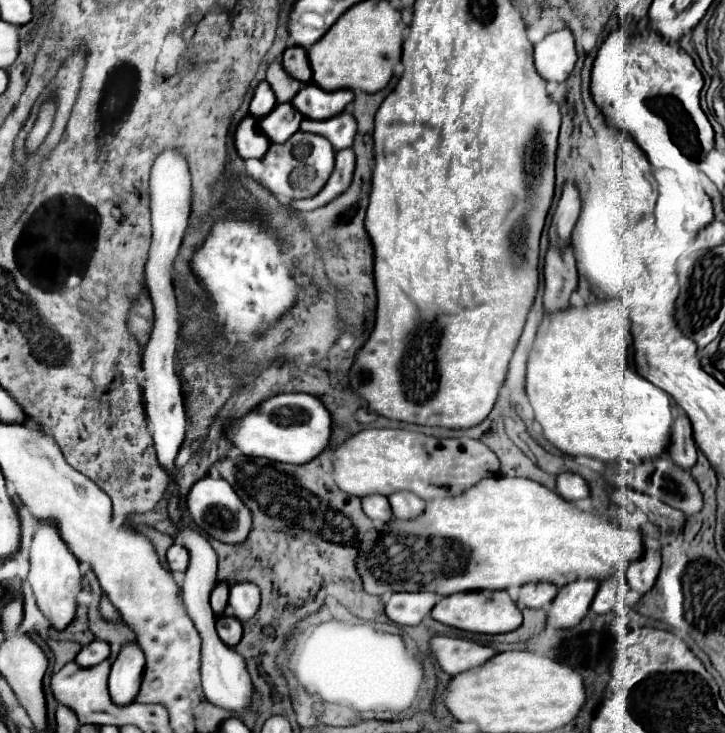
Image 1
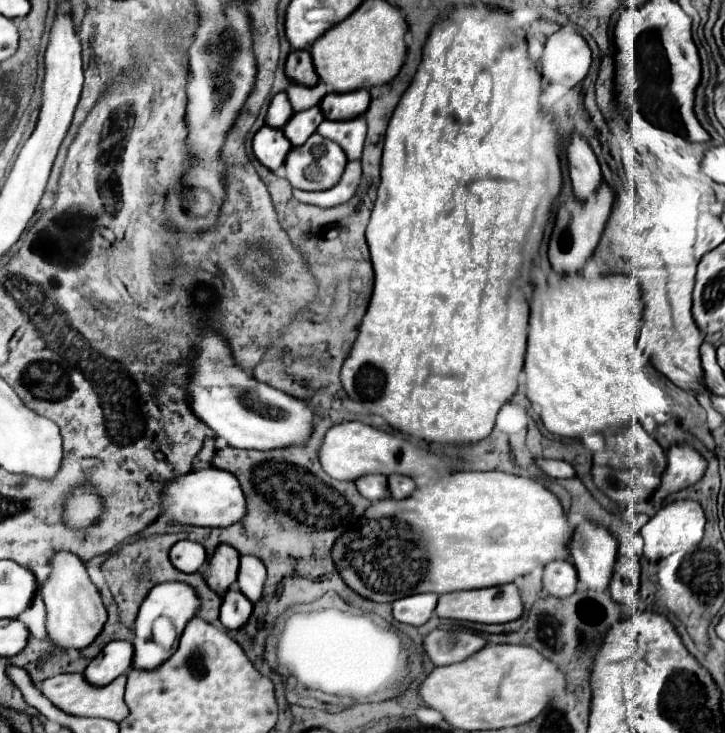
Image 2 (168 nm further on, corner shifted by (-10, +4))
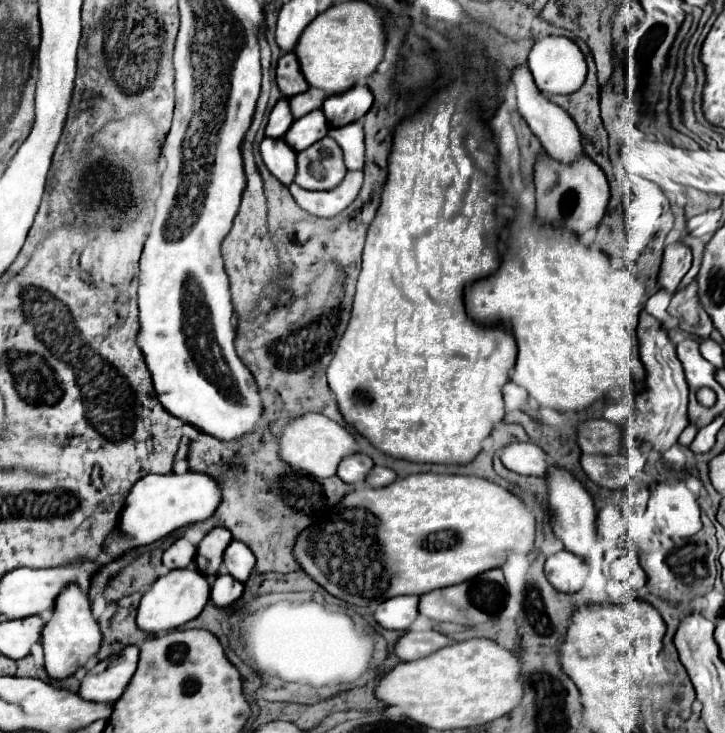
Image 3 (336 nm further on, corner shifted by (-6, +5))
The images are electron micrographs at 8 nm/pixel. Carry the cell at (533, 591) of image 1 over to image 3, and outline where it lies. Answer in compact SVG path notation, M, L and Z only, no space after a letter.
M561 550L547 558L545 574L551 586L555 586L555 590L571 594L583 586L587 576L587 566L583 566L583 562L575 558L575 554Z

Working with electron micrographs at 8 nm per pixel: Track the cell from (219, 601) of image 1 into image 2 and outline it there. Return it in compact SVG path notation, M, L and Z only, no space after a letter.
M219 545L215 553L209 559L209 571L205 575L205 581L209 587L217 589L219 595L225 595L227 587L237 579L237 569L239 569L239 553L227 545Z

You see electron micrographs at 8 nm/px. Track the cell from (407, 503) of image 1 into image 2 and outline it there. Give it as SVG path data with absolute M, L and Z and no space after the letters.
M389 475L387 483L389 483L391 497L395 499L405 499L415 491L415 481L407 475Z

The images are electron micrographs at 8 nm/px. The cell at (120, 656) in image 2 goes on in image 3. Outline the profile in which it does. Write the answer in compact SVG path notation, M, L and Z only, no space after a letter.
M125 646L119 654L99 662L93 670L87 670L79 696L91 702L115 702L123 694L127 682L131 680L139 660L137 646Z

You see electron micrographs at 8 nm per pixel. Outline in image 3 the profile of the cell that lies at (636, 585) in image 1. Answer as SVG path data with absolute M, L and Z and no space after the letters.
M679 482L677 486L657 484L653 488L649 500L649 520L655 522L655 532L663 532L665 536L687 534L687 538L695 536L701 530L699 504L695 494Z

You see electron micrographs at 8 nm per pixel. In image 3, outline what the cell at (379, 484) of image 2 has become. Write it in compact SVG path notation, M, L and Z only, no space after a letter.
M353 454L351 458L345 458L341 464L339 464L339 470L337 470L337 476L347 482L347 484L363 484L367 474L371 472L373 468L373 460L367 456L367 454Z

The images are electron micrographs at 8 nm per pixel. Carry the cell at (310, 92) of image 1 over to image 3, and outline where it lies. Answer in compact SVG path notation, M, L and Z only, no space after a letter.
M355 86L343 94L329 96L323 102L323 112L329 126L345 126L347 122L355 122L363 114L367 114L371 102L373 102L373 94L369 92L369 88Z

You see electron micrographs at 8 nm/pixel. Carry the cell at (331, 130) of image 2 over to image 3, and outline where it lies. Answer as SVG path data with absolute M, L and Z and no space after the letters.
M351 122L341 128L329 128L327 136L331 136L345 154L347 170L361 170L365 162L365 144L363 144L363 124Z

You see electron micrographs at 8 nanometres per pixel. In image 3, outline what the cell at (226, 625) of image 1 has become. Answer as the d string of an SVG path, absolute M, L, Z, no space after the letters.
M221 572L211 588L211 600L217 608L229 608L231 604L235 604L243 594L243 584L235 582L235 578L231 578L229 574Z

